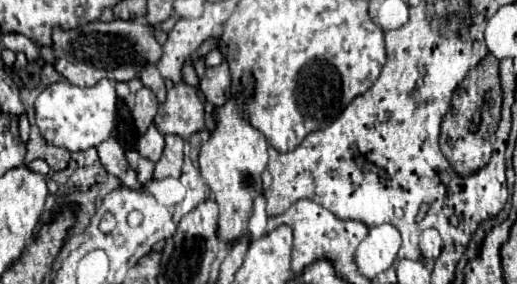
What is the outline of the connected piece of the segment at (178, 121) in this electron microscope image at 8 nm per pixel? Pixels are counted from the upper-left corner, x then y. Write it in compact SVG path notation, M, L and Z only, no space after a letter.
M179 83L167 91L165 103L159 105L155 125L163 135L173 133L189 139L195 131L205 129L203 115L203 101L197 97L195 89L187 83Z

